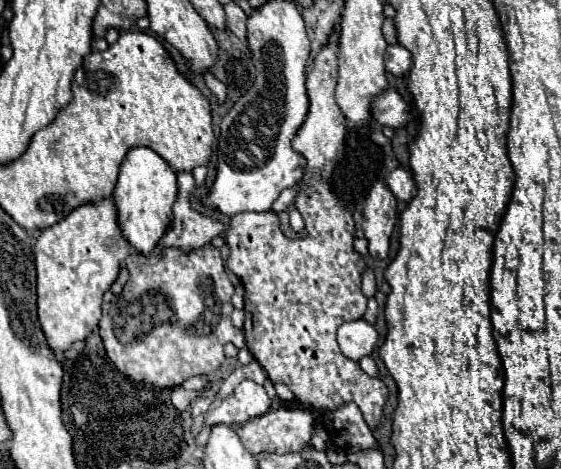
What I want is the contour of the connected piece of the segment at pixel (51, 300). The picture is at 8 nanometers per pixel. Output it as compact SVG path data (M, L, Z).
M114 198L84 202L64 220L44 228L36 246L34 262L38 272L38 320L50 348L58 354L76 340L86 340L102 316L102 296L118 278L120 262L132 252L118 226Z

